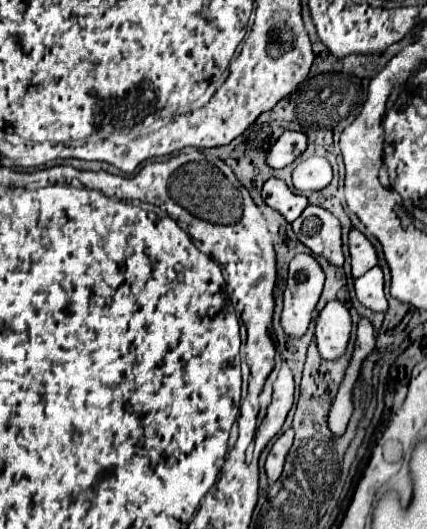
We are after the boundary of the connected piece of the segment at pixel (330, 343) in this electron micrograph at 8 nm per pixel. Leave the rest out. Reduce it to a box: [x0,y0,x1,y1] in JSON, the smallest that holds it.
[315,301,351,361]

